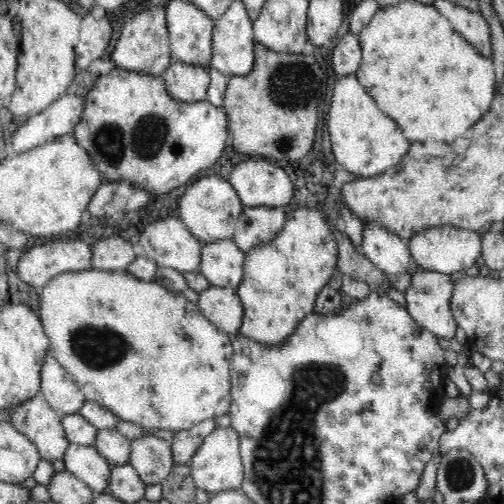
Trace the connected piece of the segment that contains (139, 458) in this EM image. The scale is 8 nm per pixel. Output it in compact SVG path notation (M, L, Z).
M154 435L131 439L129 466L136 470L136 473L140 475L141 481L145 482L146 485L161 484L174 465L171 444L165 439Z

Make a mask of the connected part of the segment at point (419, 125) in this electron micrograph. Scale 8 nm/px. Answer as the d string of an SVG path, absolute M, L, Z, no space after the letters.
M403 1L395 6L381 7L358 37L362 50L362 64L356 72L358 82L376 100L380 110L398 122L411 143L435 141L451 144L470 131L490 110L497 82L492 59L482 55L454 30L435 5Z

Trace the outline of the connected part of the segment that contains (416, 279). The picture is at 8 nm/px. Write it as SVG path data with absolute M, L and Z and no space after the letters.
M424 269L413 274L411 284L405 291L407 312L412 316L413 321L421 328L428 330L438 340L455 338L458 328L452 311L449 310L450 287L453 286L453 282L448 274Z

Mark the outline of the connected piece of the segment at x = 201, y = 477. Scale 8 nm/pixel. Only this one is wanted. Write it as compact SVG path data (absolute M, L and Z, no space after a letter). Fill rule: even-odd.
M217 426L201 442L196 454L188 464L196 488L214 495L224 490L237 490L244 480L244 466L239 451L238 433L230 427Z

